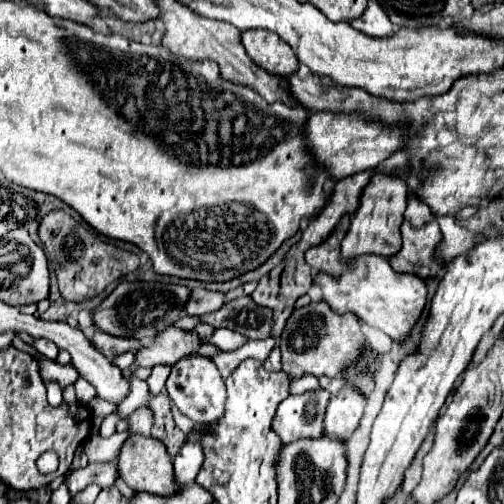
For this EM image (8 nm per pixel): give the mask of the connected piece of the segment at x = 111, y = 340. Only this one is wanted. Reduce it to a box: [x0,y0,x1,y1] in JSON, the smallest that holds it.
[84,327,142,357]

